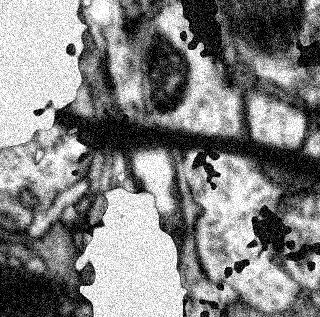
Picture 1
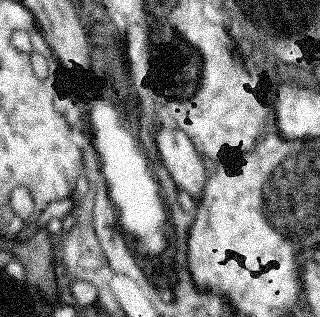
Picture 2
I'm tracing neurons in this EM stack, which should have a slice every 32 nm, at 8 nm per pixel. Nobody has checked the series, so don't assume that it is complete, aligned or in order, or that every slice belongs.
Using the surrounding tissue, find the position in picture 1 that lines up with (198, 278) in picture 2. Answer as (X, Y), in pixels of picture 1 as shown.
(211, 263)

